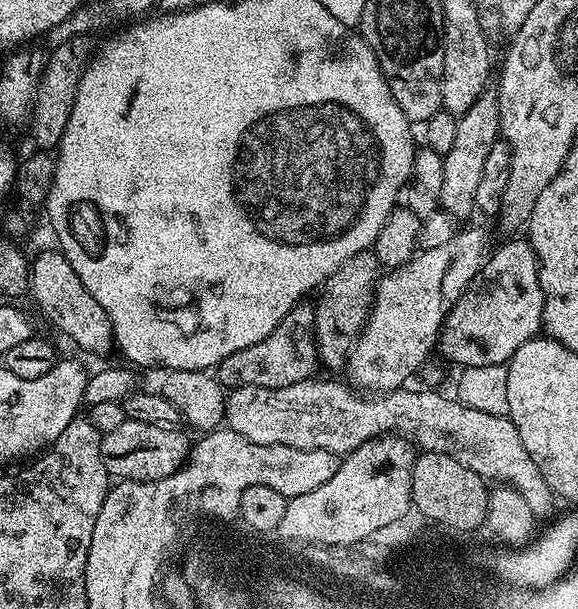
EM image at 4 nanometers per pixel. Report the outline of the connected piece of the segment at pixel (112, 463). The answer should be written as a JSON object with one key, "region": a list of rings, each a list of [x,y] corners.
{"region":[[[126,419],[114,431],[102,435],[101,455],[105,471],[120,481],[154,482],[173,475],[186,465],[191,440],[178,427],[149,425]]]}

